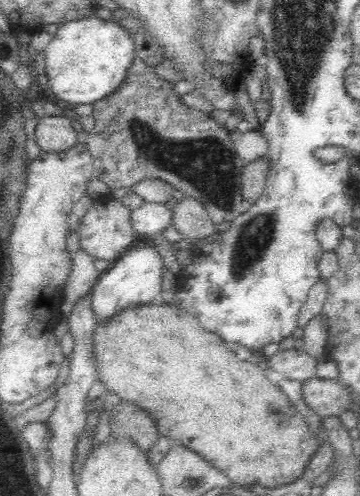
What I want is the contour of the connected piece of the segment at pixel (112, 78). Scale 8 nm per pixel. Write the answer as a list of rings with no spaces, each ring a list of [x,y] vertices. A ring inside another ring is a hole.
[[[94,18],[74,19],[61,23],[57,33],[45,49],[45,72],[49,79],[47,92],[52,99],[66,103],[91,103],[110,95],[125,79],[134,61],[134,39],[117,22]]]

